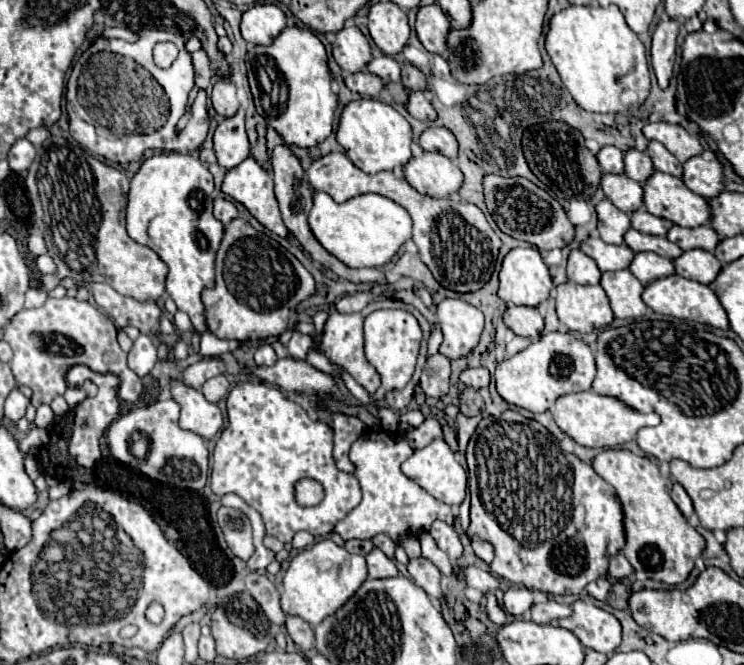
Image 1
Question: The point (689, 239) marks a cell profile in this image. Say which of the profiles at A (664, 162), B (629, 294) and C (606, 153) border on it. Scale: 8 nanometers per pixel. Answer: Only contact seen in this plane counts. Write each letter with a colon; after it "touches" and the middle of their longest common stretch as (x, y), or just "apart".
A: apart
B: apart
C: apart

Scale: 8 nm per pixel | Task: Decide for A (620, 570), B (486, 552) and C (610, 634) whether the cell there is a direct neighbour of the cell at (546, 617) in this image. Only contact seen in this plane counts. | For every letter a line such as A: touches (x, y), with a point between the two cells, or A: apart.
A: apart
B: apart
C: touches (569, 615)

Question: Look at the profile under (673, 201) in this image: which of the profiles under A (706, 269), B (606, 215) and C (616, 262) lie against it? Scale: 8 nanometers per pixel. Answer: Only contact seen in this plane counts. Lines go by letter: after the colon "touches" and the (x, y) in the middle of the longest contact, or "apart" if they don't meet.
A: apart
B: apart
C: apart

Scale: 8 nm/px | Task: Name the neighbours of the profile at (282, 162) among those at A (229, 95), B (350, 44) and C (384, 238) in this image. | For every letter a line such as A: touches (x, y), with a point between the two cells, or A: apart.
A: apart
B: apart
C: touches (324, 247)

